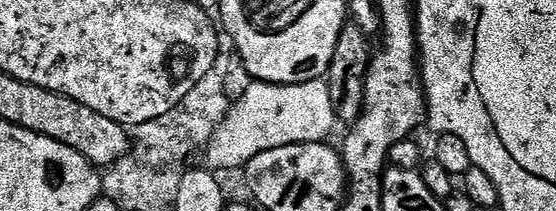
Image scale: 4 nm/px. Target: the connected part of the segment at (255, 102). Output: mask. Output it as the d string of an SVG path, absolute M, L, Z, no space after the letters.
M254 82L247 90L246 94L242 94L242 98L238 98L236 103L233 103L228 110L228 116L222 118L222 122L217 128L212 131L211 136L208 138L206 145L206 153L208 152L208 160L213 169L221 170L220 168L237 168L243 169L254 158L258 158L258 154L262 154L266 150L274 150L278 146L290 146L291 144L318 144L325 139L324 135L328 132L328 120L330 121L330 108L327 103L322 99L322 92L316 89L312 84L261 84Z

